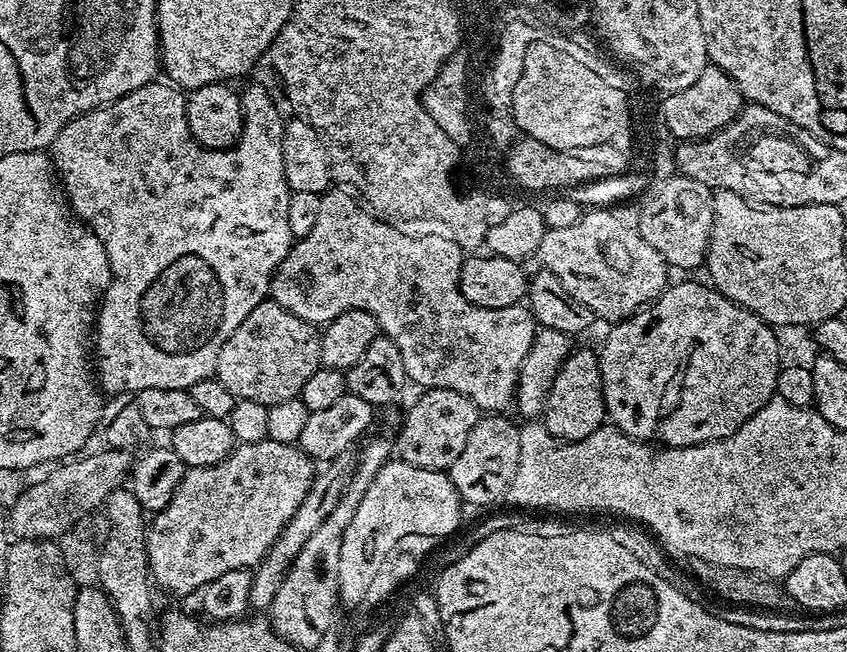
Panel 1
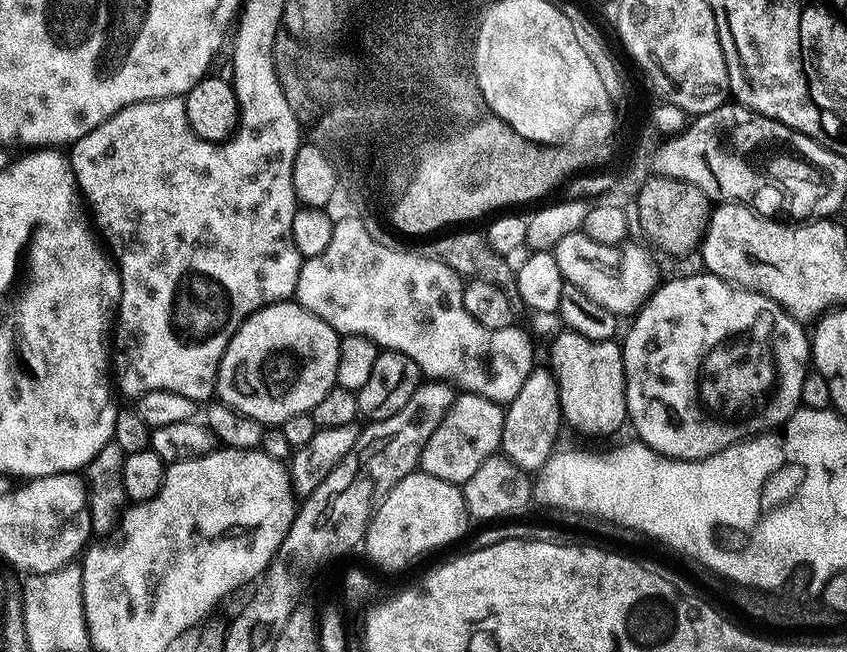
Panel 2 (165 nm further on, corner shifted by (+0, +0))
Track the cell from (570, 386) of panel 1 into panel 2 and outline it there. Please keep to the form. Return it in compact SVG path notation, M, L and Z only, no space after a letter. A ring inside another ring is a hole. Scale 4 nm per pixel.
M560 330L551 337L552 364L550 371L555 376L557 390L560 392L560 410L563 423L588 436L608 436L628 420L628 407L624 393L624 353L615 339L591 340L571 330Z

